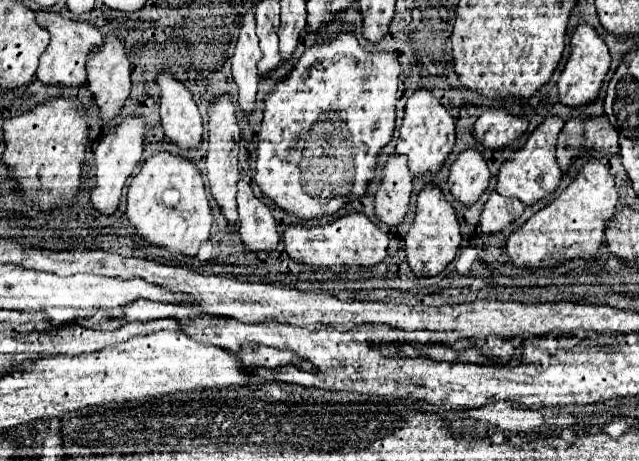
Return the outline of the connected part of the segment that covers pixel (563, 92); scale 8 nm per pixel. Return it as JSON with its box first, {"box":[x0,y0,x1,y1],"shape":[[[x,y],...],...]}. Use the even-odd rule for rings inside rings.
{"box":[556,22,610,106],"shape":[[[582,22],[572,34],[570,56],[568,56],[568,62],[566,62],[562,74],[560,74],[558,82],[556,82],[558,92],[560,92],[560,102],[568,104],[568,106],[580,106],[580,104],[586,104],[590,100],[596,100],[598,90],[600,90],[608,70],[610,70],[608,46],[604,44],[604,40],[596,32],[596,28]]]}

